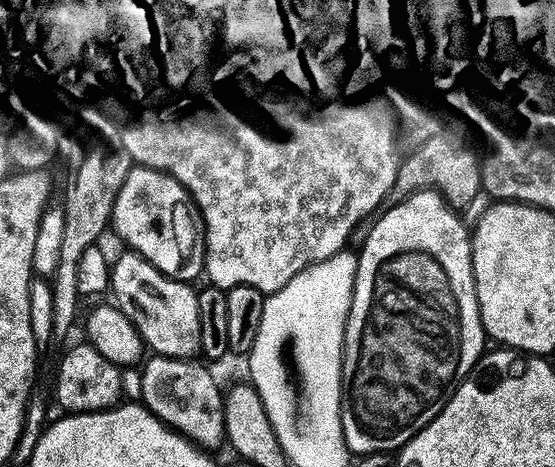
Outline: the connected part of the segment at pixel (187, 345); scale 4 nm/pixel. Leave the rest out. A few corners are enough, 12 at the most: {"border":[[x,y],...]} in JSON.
{"border":[[124,250],[111,299],[147,351],[200,351],[197,289]]}

